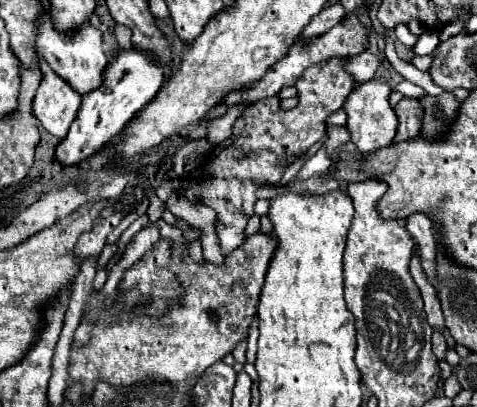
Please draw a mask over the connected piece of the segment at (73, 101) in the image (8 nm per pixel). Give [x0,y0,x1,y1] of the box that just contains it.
[33,66,81,138]

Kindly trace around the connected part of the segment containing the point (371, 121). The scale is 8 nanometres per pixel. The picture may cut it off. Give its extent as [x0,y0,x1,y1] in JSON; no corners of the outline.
[345,80,397,156]

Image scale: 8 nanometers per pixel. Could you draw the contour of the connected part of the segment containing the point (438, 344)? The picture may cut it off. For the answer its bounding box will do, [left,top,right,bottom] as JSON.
[432,328,448,360]

